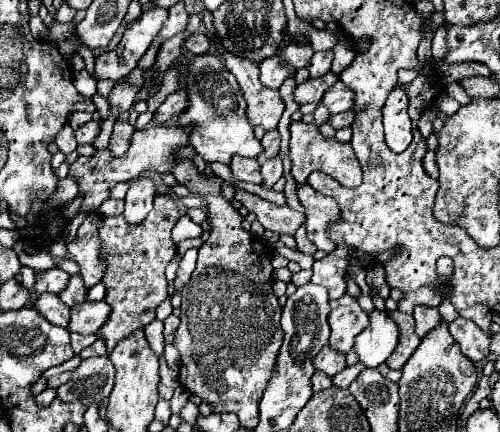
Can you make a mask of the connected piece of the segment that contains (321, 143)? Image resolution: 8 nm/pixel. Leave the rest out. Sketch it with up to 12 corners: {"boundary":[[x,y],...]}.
{"boundary":[[291,122],[291,176],[305,184],[323,172],[345,188],[361,184],[361,166],[317,124]]}

